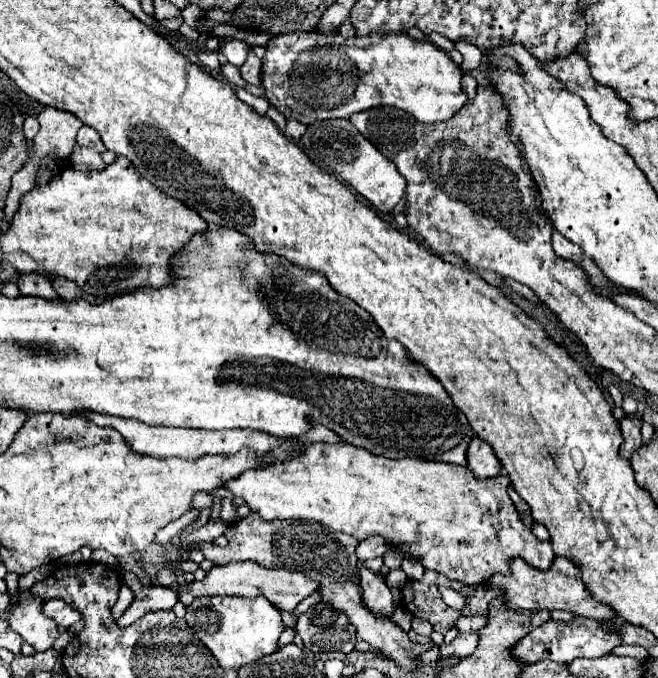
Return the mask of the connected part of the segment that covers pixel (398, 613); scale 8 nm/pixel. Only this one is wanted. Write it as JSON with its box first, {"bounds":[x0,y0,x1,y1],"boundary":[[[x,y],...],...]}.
{"bounds":[392,607,412,629],"boundary":[[[398,607],[396,611],[394,611],[394,615],[392,615],[392,621],[396,621],[402,629],[410,629],[410,621],[412,621],[412,613],[410,611],[406,611],[404,607]]]}

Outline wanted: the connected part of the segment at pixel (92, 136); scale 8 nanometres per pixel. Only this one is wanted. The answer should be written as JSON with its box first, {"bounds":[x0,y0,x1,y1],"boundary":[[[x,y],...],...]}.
{"bounds":[76,125,104,153],"boundary":[[[82,125],[82,127],[80,127],[78,137],[76,137],[76,143],[78,143],[80,147],[92,147],[92,149],[96,149],[98,153],[104,153],[104,143],[102,143],[98,131],[92,129],[92,127],[88,127],[88,125]]]}

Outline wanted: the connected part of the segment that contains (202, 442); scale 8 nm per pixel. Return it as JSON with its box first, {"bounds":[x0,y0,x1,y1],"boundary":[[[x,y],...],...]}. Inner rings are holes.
{"bounds":[80,411,284,459],"boundary":[[[84,411],[80,413],[80,417],[94,421],[100,427],[112,427],[116,429],[126,445],[138,453],[138,455],[152,455],[158,459],[168,459],[168,457],[182,457],[182,459],[200,459],[204,455],[224,455],[224,457],[232,457],[236,455],[242,447],[250,447],[256,451],[256,455],[260,459],[264,459],[264,455],[268,455],[272,449],[276,449],[278,445],[284,443],[284,439],[276,439],[264,431],[256,431],[256,429],[222,429],[222,431],[206,431],[206,429],[186,429],[186,427],[162,427],[162,425],[146,425],[140,423],[138,419],[124,419],[124,417],[116,417],[116,415],[104,415],[104,413],[96,413],[96,411]]]}

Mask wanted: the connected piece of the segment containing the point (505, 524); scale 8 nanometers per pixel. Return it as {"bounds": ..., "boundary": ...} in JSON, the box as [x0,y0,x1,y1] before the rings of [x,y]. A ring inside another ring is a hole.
{"bounds":[224,443,554,585],"boundary":[[[310,443],[300,455],[286,461],[268,463],[258,469],[248,469],[224,485],[232,497],[242,499],[250,511],[258,511],[264,521],[274,519],[312,519],[356,537],[358,541],[370,535],[386,537],[398,551],[422,561],[426,569],[438,571],[448,579],[466,585],[478,585],[494,573],[508,573],[508,561],[522,557],[538,569],[548,569],[554,551],[550,541],[540,541],[520,519],[512,499],[508,497],[510,477],[498,475],[492,479],[478,479],[468,467],[450,463],[428,463],[418,459],[386,459],[370,451],[348,447],[348,443]]]}

